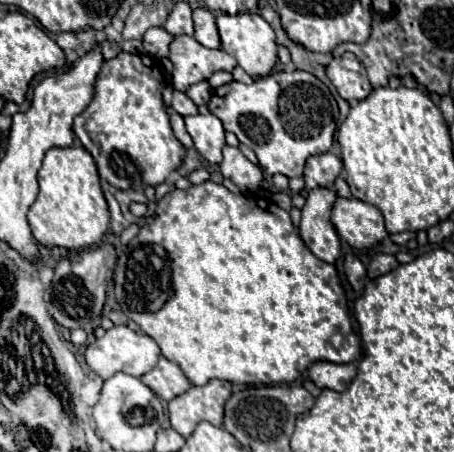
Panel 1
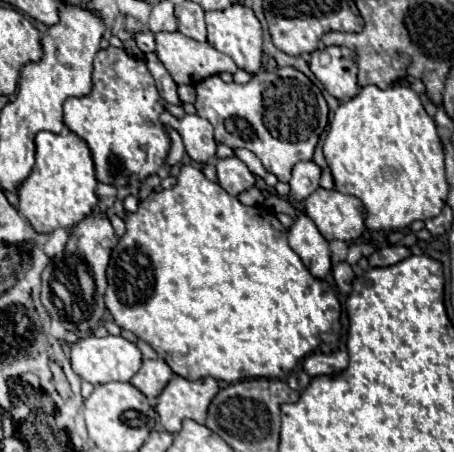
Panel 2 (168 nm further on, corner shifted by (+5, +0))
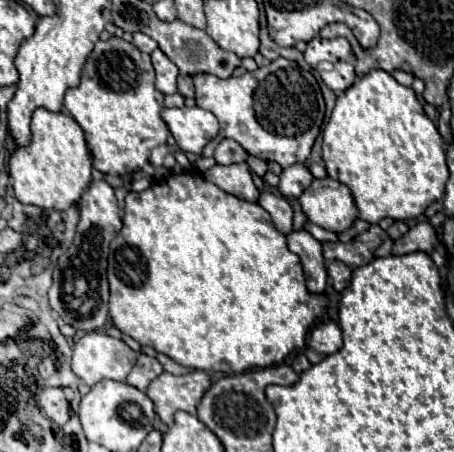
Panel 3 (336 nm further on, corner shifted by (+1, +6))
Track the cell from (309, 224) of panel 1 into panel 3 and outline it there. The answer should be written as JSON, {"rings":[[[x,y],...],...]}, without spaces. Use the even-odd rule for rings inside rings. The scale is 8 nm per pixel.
{"rings":[[[306,230],[290,232],[286,240],[288,240],[288,250],[300,256],[308,292],[322,294],[326,286],[326,278],[328,278],[324,268],[324,258],[322,258],[322,244]]]}

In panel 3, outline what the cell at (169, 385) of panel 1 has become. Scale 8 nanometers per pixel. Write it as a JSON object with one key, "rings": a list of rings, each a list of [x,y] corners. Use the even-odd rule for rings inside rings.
{"rings":[[[140,354],[138,360],[136,360],[136,366],[132,368],[132,372],[128,374],[126,378],[126,384],[138,388],[138,390],[146,390],[148,384],[160,376],[164,370],[162,370],[162,364],[156,360],[156,358],[150,358],[146,354]]]}

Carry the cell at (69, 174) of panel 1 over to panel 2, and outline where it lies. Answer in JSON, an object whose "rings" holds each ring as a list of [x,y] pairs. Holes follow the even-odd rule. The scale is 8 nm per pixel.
{"rings":[[[38,132],[36,136],[36,166],[18,190],[18,210],[40,234],[54,232],[56,228],[74,228],[80,220],[94,214],[98,196],[94,194],[94,162],[84,140],[74,132],[52,134]]]}

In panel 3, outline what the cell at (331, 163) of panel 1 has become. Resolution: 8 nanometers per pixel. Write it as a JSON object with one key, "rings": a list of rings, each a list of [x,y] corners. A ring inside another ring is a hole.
{"rings":[[[294,164],[290,168],[284,168],[278,182],[278,192],[284,198],[298,198],[314,180],[314,176],[308,172],[304,164]]]}

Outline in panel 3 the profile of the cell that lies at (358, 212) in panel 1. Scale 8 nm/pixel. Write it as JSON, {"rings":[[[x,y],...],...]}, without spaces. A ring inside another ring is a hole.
{"rings":[[[332,178],[312,180],[312,184],[300,194],[298,202],[312,224],[336,234],[348,230],[358,216],[350,190]]]}

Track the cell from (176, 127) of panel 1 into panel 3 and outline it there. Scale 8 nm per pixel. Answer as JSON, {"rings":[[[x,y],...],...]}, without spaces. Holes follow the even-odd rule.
{"rings":[[[182,172],[166,176],[154,182],[150,188],[142,192],[130,192],[126,196],[124,208],[124,226],[120,234],[110,242],[110,256],[108,256],[108,282],[110,282],[110,320],[122,332],[140,342],[142,346],[152,346],[156,352],[166,354],[174,362],[186,368],[196,370],[212,370],[224,374],[240,374],[250,368],[266,368],[274,364],[282,364],[286,356],[304,350],[306,336],[316,320],[324,316],[328,300],[324,294],[310,294],[304,286],[304,272],[300,266],[300,258],[292,254],[286,246],[286,236],[282,236],[274,224],[270,214],[260,206],[246,200],[240,200],[212,182],[206,182],[198,172]]]}

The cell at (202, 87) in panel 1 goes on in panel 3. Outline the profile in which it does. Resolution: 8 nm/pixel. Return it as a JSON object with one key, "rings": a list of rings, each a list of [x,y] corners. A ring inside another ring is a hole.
{"rings":[[[178,76],[178,94],[184,98],[194,98],[194,84],[190,76]]]}

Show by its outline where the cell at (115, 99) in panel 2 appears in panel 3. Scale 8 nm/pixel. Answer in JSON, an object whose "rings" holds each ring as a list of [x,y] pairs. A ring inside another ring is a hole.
{"rings":[[[112,36],[94,46],[82,68],[80,86],[64,96],[64,108],[86,134],[92,166],[102,174],[124,176],[148,164],[152,148],[166,144],[170,132],[160,116],[162,100],[164,94],[154,88],[150,56],[136,50],[132,42]]]}

